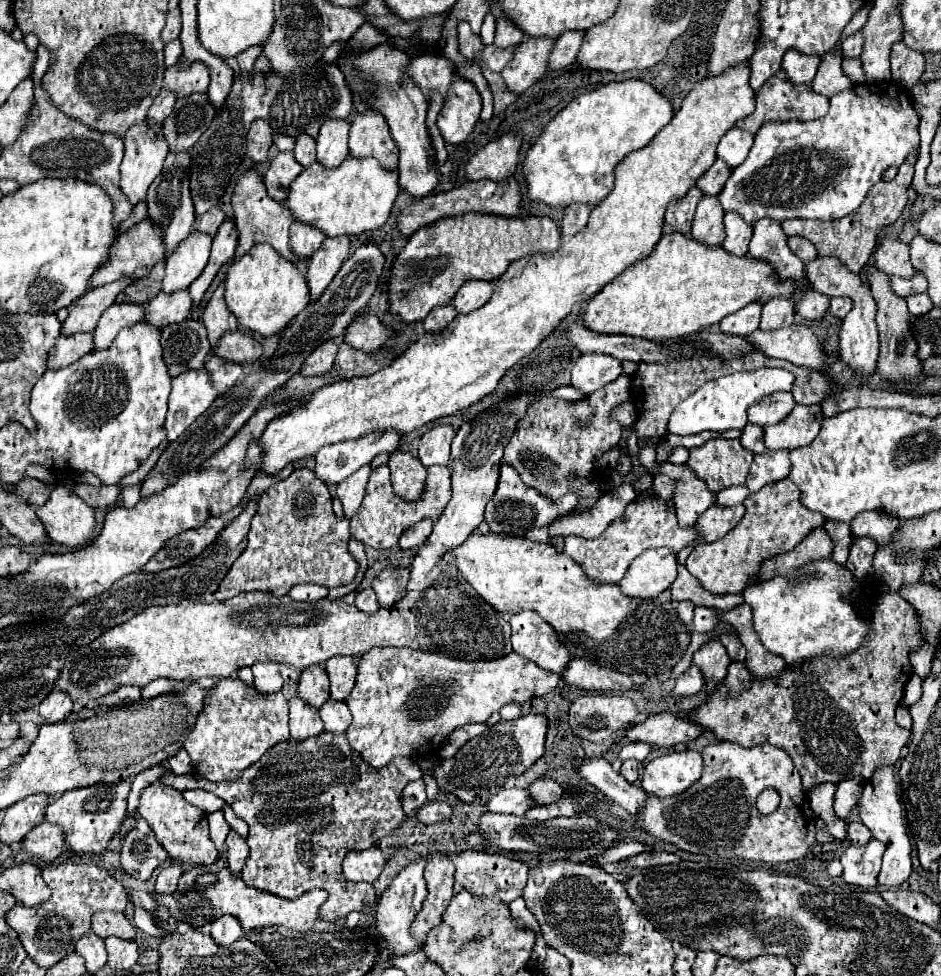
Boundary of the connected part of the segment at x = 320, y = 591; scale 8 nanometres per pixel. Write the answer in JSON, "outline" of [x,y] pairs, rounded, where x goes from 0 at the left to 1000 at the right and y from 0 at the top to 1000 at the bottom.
{"outline":[[[319,598],[315,602],[310,602],[310,607],[306,609],[310,615],[321,615],[321,617],[338,617],[342,613],[349,611],[349,602],[344,600],[336,600],[336,598]]]}

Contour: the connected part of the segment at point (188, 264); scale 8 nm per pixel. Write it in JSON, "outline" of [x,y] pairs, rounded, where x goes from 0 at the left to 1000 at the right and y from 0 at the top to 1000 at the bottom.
{"outline":[[[206,236],[185,254],[181,264],[176,264],[176,283],[172,289],[176,301],[200,295],[215,281],[223,262],[223,248],[223,240]]]}

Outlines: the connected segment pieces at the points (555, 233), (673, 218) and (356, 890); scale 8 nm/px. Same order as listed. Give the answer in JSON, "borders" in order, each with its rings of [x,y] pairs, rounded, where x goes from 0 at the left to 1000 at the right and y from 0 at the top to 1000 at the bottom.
{"borders":[[[[497,217],[489,221],[474,221],[465,227],[442,236],[431,254],[419,264],[419,275],[410,279],[412,297],[414,297],[414,320],[423,322],[429,330],[446,330],[461,314],[478,311],[489,293],[497,287],[527,287],[531,285],[542,268],[553,266],[567,258],[591,258],[595,254],[595,232],[587,223],[555,221],[555,223],[533,223],[523,219]]],[[[735,191],[731,195],[731,199],[723,205],[714,205],[710,209],[708,215],[708,227],[723,240],[733,240],[733,232],[735,232],[735,223],[740,217],[740,209],[746,203],[746,195],[742,191]]],[[[342,750],[336,756],[327,756],[323,760],[304,758],[287,766],[272,783],[264,785],[261,791],[255,795],[255,799],[249,801],[221,801],[215,795],[208,795],[204,791],[200,793],[185,793],[181,785],[174,781],[176,791],[172,793],[172,803],[183,805],[191,811],[215,807],[219,811],[225,811],[234,816],[238,822],[247,826],[247,830],[266,846],[261,865],[266,869],[266,877],[261,879],[261,885],[257,889],[257,902],[272,910],[287,914],[291,918],[302,920],[315,920],[321,918],[321,914],[327,914],[332,910],[342,910],[351,916],[342,930],[342,939],[346,943],[359,945],[366,943],[372,934],[387,934],[391,928],[397,926],[400,914],[395,906],[376,906],[366,902],[363,898],[363,881],[370,873],[383,871],[380,861],[385,865],[383,857],[391,857],[391,869],[397,867],[404,859],[421,852],[427,842],[431,840],[431,834],[425,824],[425,811],[427,807],[448,797],[446,787],[442,787],[442,781],[438,777],[421,777],[408,787],[395,787],[391,785],[370,762],[366,752],[353,752]]]]}

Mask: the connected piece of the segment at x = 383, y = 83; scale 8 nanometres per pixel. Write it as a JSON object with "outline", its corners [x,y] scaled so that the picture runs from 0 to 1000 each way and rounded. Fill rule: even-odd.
{"outline":[[[393,24],[386,25],[369,45],[368,43],[363,45],[363,53],[359,57],[359,68],[363,70],[363,74],[372,86],[372,92],[376,96],[380,96],[383,100],[400,102],[400,105],[395,105],[395,109],[404,117],[408,117],[408,121],[412,123],[417,143],[421,145],[421,150],[425,154],[425,166],[423,166],[425,191],[440,203],[453,203],[463,195],[468,184],[465,184],[465,164],[461,160],[459,141],[457,141],[457,135],[453,129],[455,102],[446,94],[446,90],[438,84],[438,80],[434,78],[434,72],[431,72],[436,58],[443,57],[445,52],[435,48],[435,40],[419,38],[418,43],[422,49],[419,49],[417,45],[408,45],[412,40],[413,36],[408,32],[405,33],[400,27]]]}

